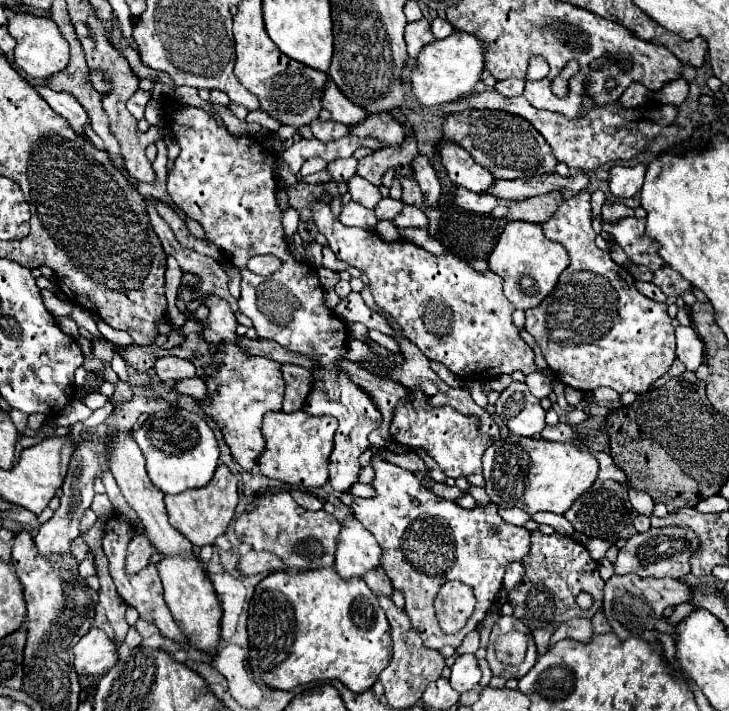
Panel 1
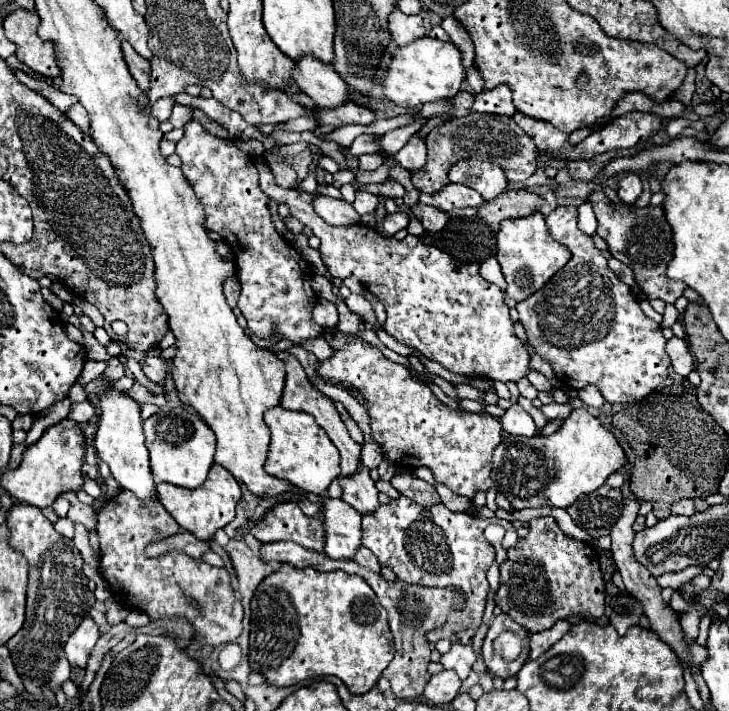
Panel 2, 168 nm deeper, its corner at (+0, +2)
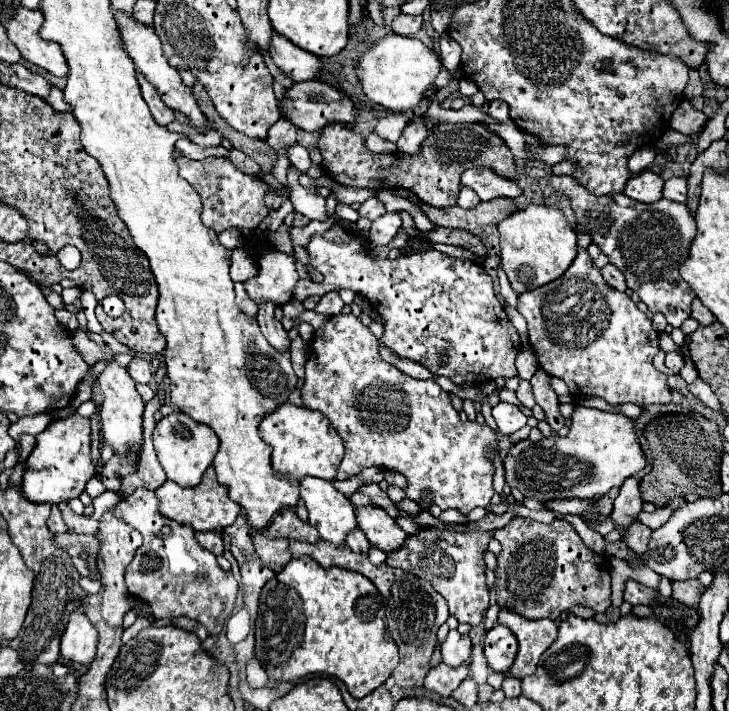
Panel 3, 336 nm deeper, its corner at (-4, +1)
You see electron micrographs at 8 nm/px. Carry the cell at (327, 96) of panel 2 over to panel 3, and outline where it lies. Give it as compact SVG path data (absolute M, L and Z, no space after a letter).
M272 33L270 49L268 49L272 61L278 69L288 73L294 81L308 81L318 79L318 71L322 67L322 61L316 55L310 55L308 51L302 51L300 47L294 47L286 37Z

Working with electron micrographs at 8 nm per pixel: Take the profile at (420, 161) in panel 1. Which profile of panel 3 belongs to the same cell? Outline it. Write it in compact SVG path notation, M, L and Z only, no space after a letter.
M414 117L414 119L404 127L402 137L398 139L396 147L398 147L398 151L402 151L402 153L410 153L410 155L414 155L414 153L420 151L422 141L426 139L426 135L428 135L426 121L424 121L422 117Z

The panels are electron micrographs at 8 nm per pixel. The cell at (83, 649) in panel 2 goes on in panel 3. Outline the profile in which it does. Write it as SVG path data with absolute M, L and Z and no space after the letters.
M72 611L60 639L60 655L64 659L88 665L94 659L96 643L98 635L94 631L94 625L86 619L82 611Z

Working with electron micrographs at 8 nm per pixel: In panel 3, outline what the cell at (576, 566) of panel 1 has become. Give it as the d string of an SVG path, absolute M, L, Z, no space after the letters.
M514 517L506 527L494 531L494 539L502 545L494 571L498 605L506 605L526 619L556 619L572 605L586 605L596 613L604 613L610 607L608 563L584 545L568 521L554 519L546 525Z

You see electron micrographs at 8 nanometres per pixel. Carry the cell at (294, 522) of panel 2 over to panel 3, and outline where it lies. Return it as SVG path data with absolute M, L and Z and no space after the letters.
M284 509L280 511L274 521L266 527L266 535L268 537L286 537L286 539L298 539L298 541L308 541L308 543L316 543L318 531L314 531L314 527L310 527L310 523L304 523L296 517L294 509Z

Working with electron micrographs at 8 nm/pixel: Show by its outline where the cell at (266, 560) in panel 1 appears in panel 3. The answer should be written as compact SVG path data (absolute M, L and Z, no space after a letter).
M290 541L290 551L294 557L302 557L308 555L312 559L316 559L322 567L344 567L356 573L362 573L364 577L368 577L376 589L382 593L384 603L386 603L386 625L388 631L392 635L392 639L398 645L400 651L400 663L394 669L392 677L396 679L396 685L402 689L416 689L424 685L424 677L426 671L430 671L430 655L436 647L436 631L438 627L448 619L448 605L444 601L444 597L424 579L396 569L396 567L388 567L386 563L382 563L382 567L376 567L370 563L368 557L358 555L354 551L350 551L346 545L336 547L332 543L326 541L318 541L318 543L304 543L304 541Z

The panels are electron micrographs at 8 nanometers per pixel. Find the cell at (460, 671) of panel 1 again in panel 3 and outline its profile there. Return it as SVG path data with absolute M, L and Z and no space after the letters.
M450 629L446 641L440 645L440 653L442 653L442 661L446 665L452 665L452 667L462 665L472 653L470 637L458 633L456 629Z

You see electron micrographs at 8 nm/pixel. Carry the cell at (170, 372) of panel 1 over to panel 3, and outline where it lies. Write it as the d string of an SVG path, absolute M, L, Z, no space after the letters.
M134 355L130 365L128 365L128 373L136 383L150 383L152 381L152 367L150 361L146 361L142 355Z

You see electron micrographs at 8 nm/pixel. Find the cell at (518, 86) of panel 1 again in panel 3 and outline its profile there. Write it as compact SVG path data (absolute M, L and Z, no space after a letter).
M486 101L482 111L486 111L488 115L492 115L494 119L498 121L508 121L510 115L508 115L508 105L504 101Z

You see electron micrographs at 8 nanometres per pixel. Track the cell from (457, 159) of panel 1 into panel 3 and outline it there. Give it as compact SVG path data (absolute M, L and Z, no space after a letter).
M486 167L464 171L462 185L476 191L480 201L490 201L496 197L516 199L518 195L522 195L522 189L518 187L518 183L510 179L502 179L500 175L494 175L494 171L488 171Z

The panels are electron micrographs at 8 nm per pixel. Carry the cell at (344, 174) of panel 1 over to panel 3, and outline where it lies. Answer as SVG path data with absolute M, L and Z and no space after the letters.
M392 113L392 115L382 117L382 119L378 121L378 125L376 125L374 131L376 131L378 135L382 135L384 139L390 139L392 143L396 143L396 141L400 139L402 129L406 127L406 123L408 123L408 119L406 119L402 113Z

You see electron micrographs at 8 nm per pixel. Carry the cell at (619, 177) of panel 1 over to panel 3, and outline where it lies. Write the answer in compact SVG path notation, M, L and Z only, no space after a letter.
M646 169L638 175L634 175L624 189L624 195L640 201L640 203L656 203L662 199L662 185L664 179L662 175Z

